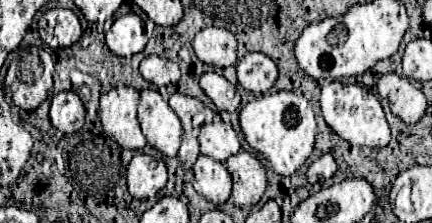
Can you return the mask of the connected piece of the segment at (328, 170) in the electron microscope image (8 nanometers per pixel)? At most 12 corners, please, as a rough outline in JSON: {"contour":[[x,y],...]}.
{"contour":[[329,153],[309,165],[307,179],[311,185],[329,181],[337,171]]}

